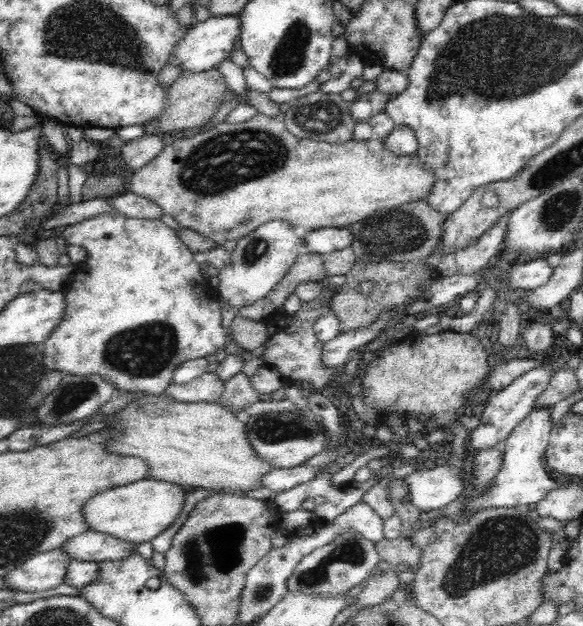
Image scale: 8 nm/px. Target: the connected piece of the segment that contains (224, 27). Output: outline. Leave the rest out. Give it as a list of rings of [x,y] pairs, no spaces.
[[[212,17],[204,22],[197,22],[192,29],[178,41],[178,45],[171,51],[167,59],[167,65],[177,65],[181,73],[202,73],[216,68],[222,61],[226,60],[232,51],[232,39],[238,37],[240,31],[239,17]]]

